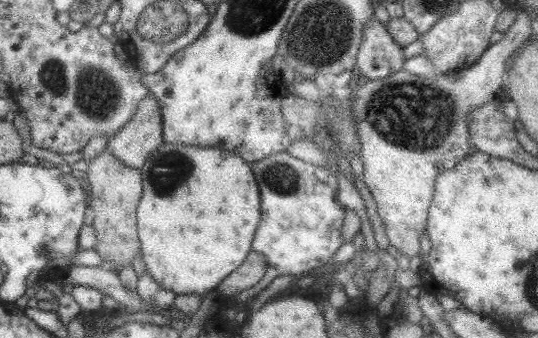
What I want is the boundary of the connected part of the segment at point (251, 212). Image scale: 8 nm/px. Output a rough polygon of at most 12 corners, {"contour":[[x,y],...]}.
{"contour":[[162,142],[135,209],[145,271],[206,294],[251,250],[251,163]]}

